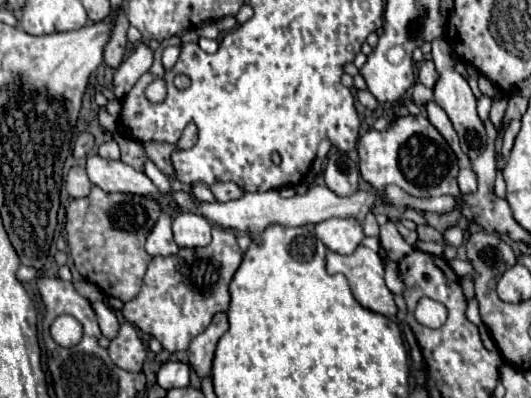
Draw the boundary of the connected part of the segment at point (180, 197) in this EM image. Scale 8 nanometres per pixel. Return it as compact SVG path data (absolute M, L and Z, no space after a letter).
M313 184L305 194L301 196L293 196L293 198L281 198L277 190L269 190L269 192L247 192L245 196L241 196L239 200L231 200L231 202L215 202L215 204L193 204L191 196L185 192L173 192L173 200L179 204L181 212L197 212L203 214L209 222L221 226L221 228L235 228L235 230L243 230L243 232L253 232L259 234L265 228L273 226L273 224L281 224L281 226L305 226L305 224L317 224L321 220L339 216L339 218L355 218L363 224L363 216L369 208L373 208L373 204L377 202L377 196L373 192L355 192L353 196L337 196L335 192L329 192L327 186L317 186Z

